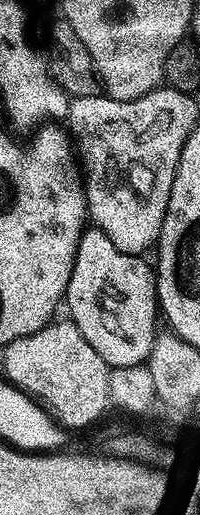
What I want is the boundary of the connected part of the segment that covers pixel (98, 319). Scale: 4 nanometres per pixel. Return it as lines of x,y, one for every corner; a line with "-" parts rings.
96,226
86,227
77,242
63,304
69,307
68,319
81,331
83,338
95,346
99,358
103,358
110,369
129,369
148,361
153,341
159,335
154,265
141,256
121,252

